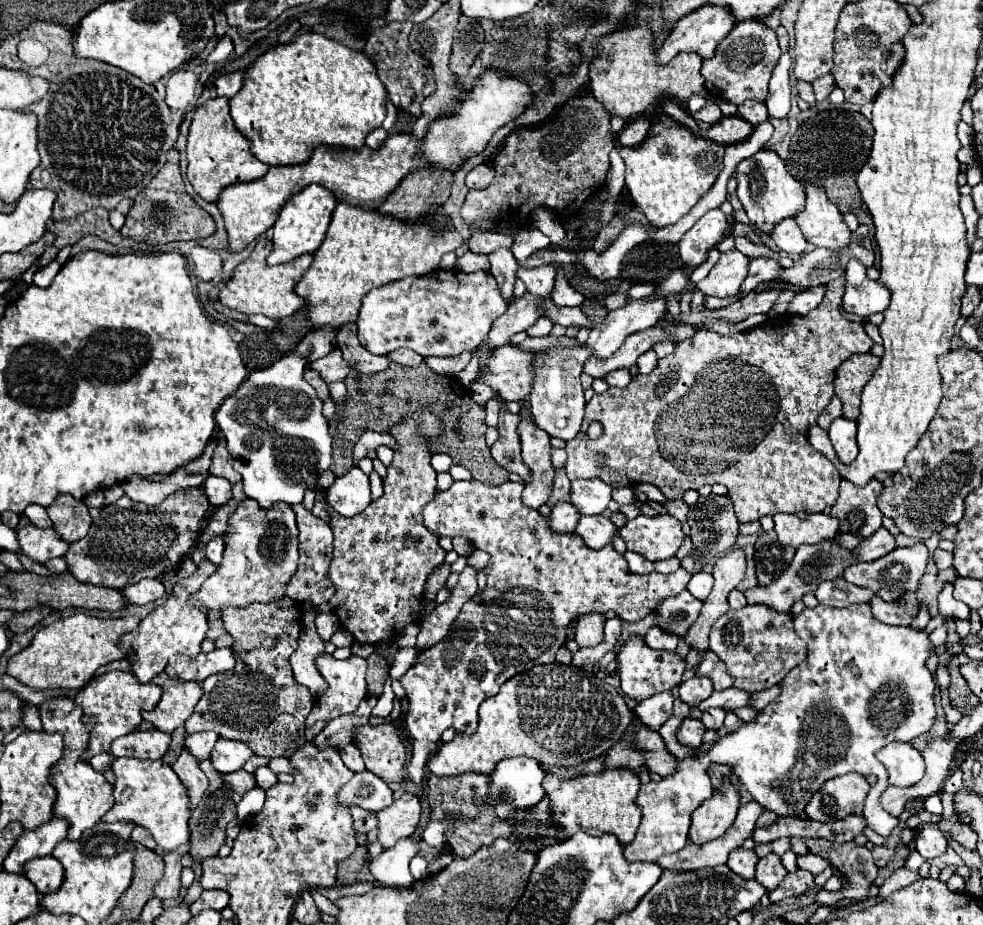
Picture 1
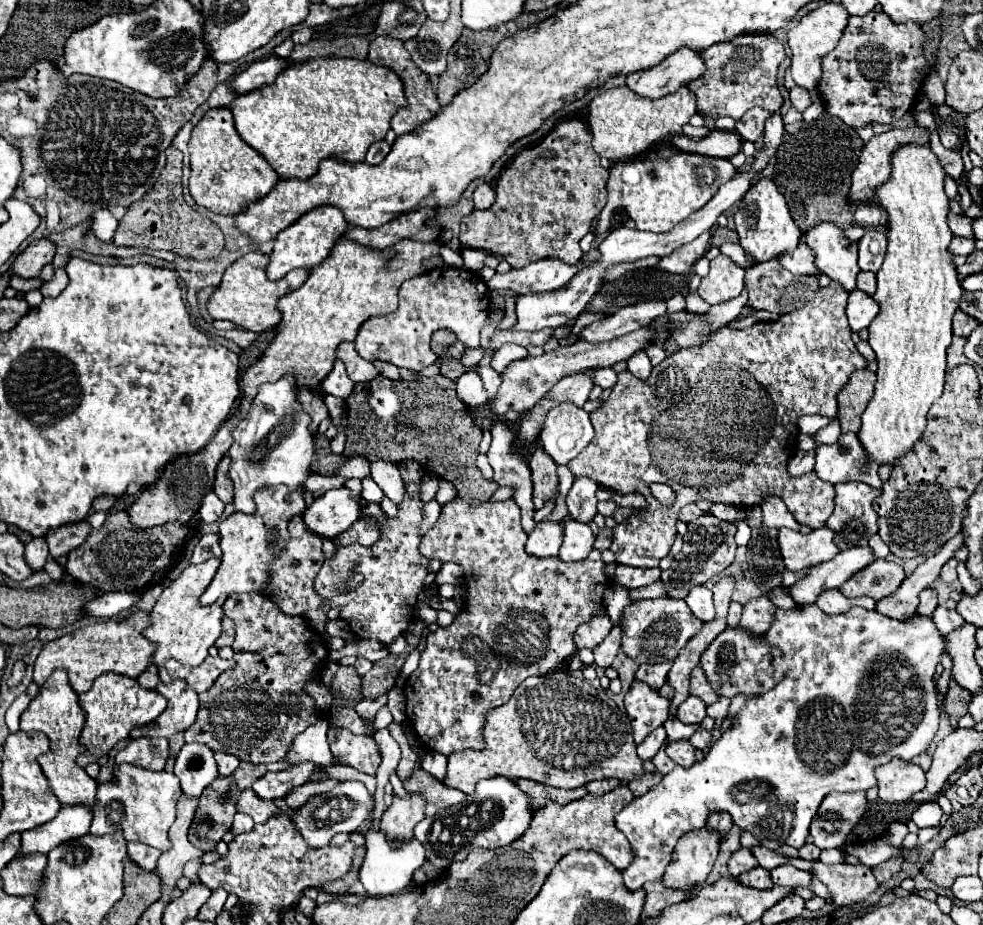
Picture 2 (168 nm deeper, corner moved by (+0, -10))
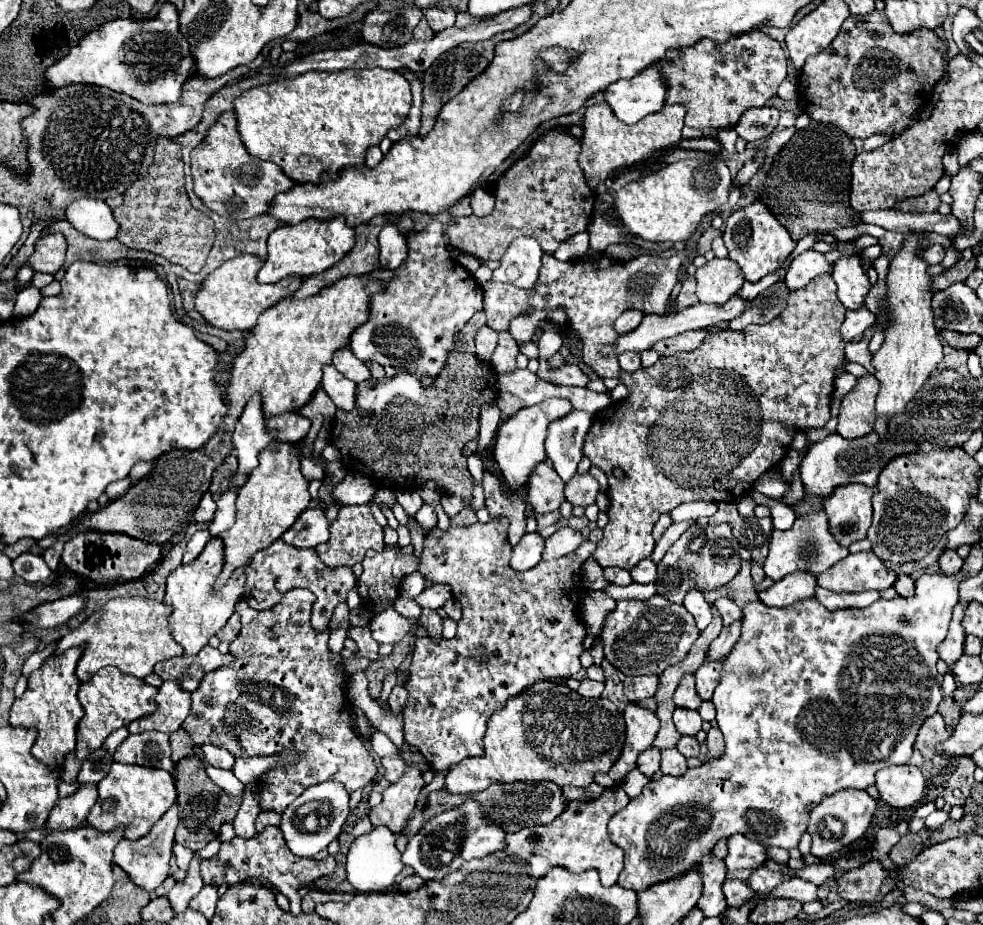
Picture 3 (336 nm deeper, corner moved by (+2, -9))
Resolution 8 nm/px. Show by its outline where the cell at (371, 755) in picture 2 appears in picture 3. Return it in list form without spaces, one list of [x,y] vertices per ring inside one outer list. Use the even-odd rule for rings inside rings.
[[[292,589],[288,591],[278,605],[268,611],[256,611],[248,607],[242,599],[236,605],[236,611],[242,615],[240,635],[230,643],[230,655],[234,661],[230,665],[218,667],[204,675],[200,687],[192,693],[192,709],[184,721],[184,729],[192,737],[196,745],[214,743],[226,747],[234,757],[268,757],[282,753],[284,749],[300,751],[300,759],[296,763],[278,765],[276,769],[266,771],[260,777],[260,809],[276,811],[282,814],[308,787],[324,781],[340,781],[348,793],[356,789],[364,789],[376,779],[376,765],[370,753],[366,751],[360,737],[350,727],[350,701],[348,701],[348,681],[356,671],[366,671],[370,665],[364,657],[344,659],[330,651],[330,625],[324,631],[318,631],[310,623],[312,605],[316,597],[308,589]],[[248,691],[254,691],[252,695]],[[286,733],[294,733],[292,741],[286,743]]]

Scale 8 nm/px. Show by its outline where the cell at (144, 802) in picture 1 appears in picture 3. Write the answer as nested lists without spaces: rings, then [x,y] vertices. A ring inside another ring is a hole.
[[[114,763],[106,779],[98,783],[98,801],[88,813],[88,823],[100,831],[112,831],[116,825],[124,825],[126,839],[140,839],[148,835],[152,825],[174,805],[176,787],[172,775],[154,767],[122,765]]]

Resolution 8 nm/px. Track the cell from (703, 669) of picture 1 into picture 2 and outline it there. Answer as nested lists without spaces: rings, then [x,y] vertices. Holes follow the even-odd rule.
[[[698,666],[698,668],[694,668],[694,672],[690,674],[690,692],[694,694],[694,696],[698,696],[698,698],[702,698],[706,704],[714,704],[720,696],[712,690],[712,686],[710,686],[710,682],[708,682],[708,678],[706,678],[706,674],[704,674],[704,670]]]

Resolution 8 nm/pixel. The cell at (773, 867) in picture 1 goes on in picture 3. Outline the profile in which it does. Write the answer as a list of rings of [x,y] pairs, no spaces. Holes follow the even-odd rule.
[[[726,881],[722,885],[722,891],[724,891],[728,907],[742,907],[754,895],[754,891],[746,885],[746,881]]]

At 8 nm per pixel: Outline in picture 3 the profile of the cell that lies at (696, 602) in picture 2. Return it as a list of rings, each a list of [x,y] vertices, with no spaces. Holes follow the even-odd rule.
[[[690,591],[684,599],[684,607],[690,611],[690,615],[696,619],[696,627],[704,631],[712,621],[710,605],[704,601],[704,595],[700,591]]]

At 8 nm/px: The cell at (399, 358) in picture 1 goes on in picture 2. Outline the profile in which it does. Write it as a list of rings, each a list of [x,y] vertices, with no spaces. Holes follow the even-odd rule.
[[[376,362],[376,366],[378,366],[378,370],[380,370],[382,376],[386,376],[390,380],[398,380],[400,378],[400,368],[398,366],[388,364],[388,362]]]

